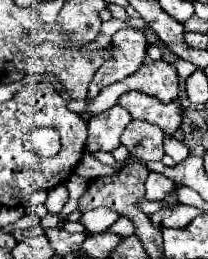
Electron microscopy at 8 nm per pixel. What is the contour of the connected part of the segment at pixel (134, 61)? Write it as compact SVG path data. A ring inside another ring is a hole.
M122 28L112 36L112 62L104 62L90 82L88 100L104 86L114 84L138 70L146 56L146 36L138 28Z

